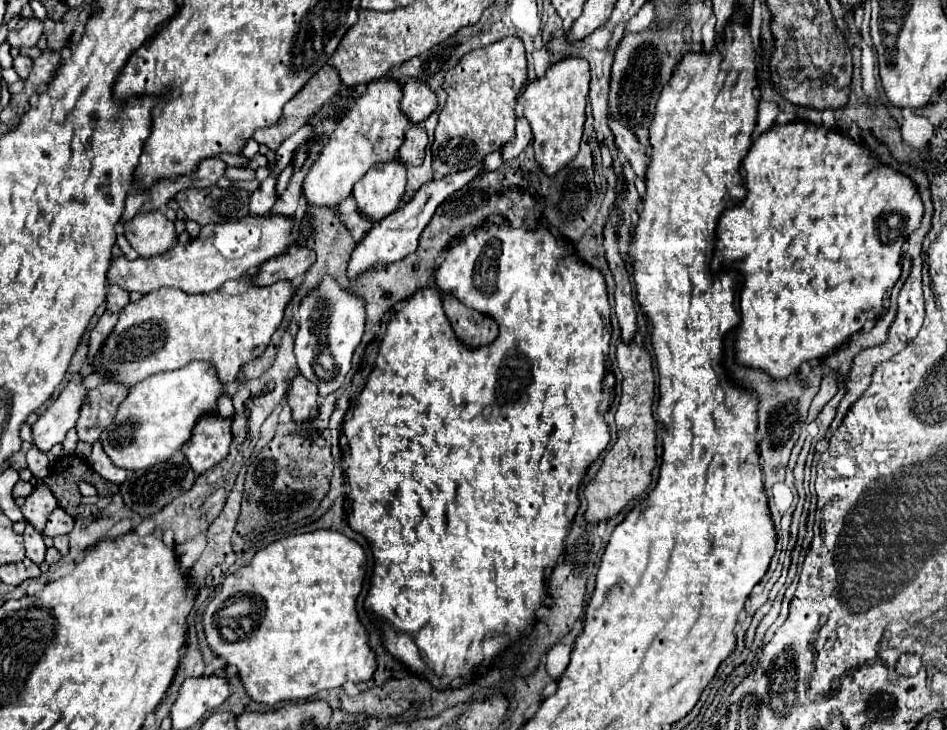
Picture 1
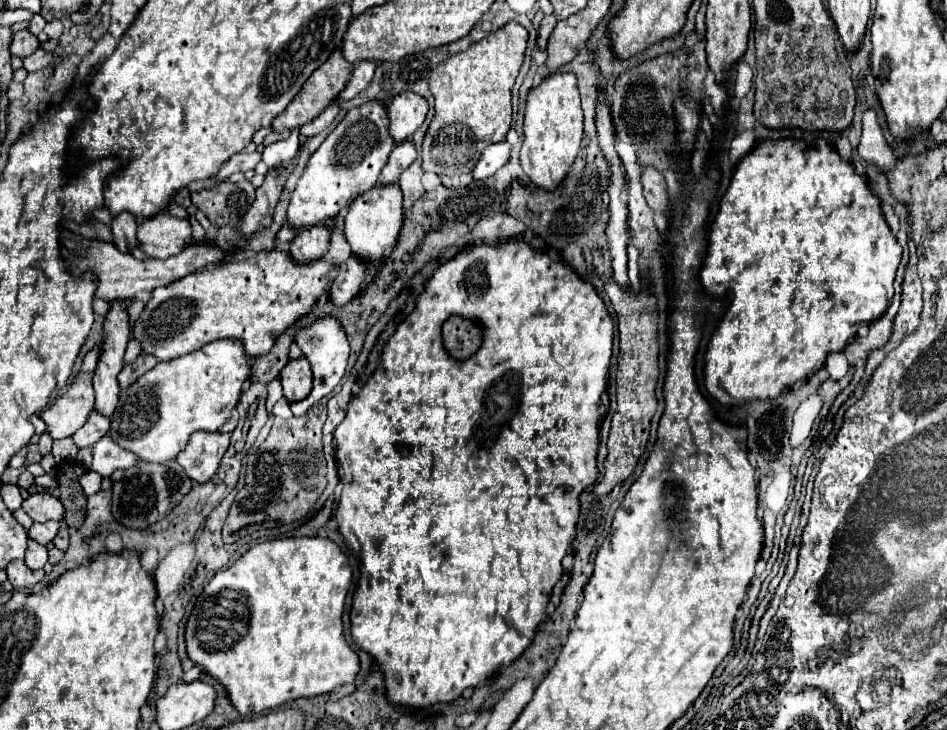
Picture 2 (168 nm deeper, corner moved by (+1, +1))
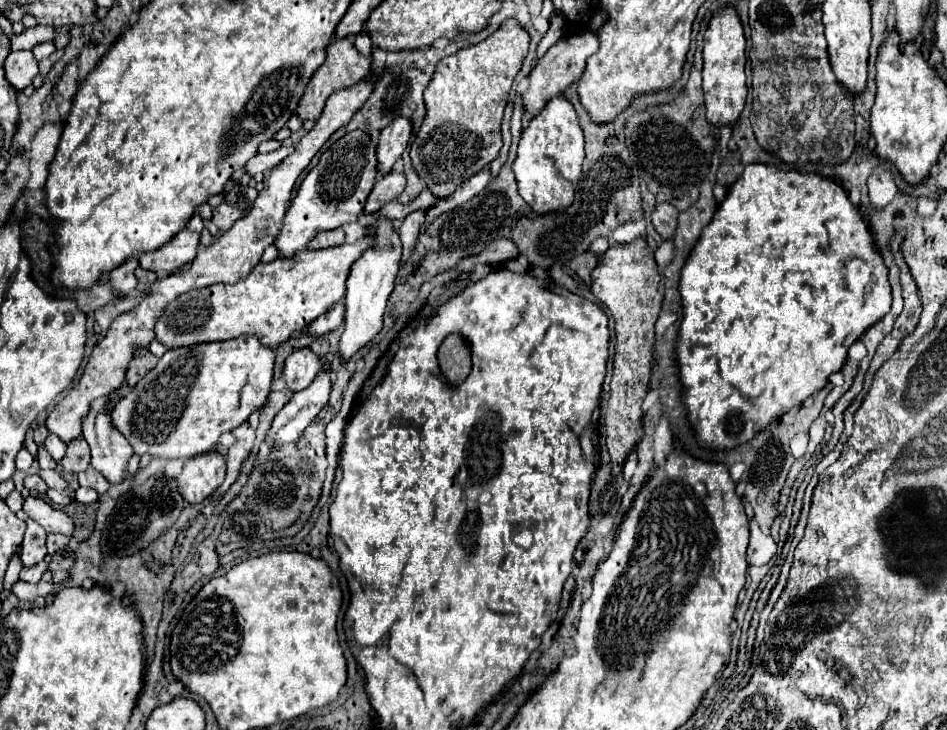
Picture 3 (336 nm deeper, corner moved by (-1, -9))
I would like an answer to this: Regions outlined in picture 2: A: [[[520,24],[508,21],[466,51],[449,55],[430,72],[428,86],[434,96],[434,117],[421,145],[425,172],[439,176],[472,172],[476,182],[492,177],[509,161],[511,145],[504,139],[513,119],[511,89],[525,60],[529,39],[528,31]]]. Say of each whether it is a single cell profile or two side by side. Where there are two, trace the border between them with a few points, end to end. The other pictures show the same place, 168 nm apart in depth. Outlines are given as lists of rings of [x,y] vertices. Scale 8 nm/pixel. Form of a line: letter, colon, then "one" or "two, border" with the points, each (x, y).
A: two, border (504, 141), (490, 144), (478, 157), (471, 171)

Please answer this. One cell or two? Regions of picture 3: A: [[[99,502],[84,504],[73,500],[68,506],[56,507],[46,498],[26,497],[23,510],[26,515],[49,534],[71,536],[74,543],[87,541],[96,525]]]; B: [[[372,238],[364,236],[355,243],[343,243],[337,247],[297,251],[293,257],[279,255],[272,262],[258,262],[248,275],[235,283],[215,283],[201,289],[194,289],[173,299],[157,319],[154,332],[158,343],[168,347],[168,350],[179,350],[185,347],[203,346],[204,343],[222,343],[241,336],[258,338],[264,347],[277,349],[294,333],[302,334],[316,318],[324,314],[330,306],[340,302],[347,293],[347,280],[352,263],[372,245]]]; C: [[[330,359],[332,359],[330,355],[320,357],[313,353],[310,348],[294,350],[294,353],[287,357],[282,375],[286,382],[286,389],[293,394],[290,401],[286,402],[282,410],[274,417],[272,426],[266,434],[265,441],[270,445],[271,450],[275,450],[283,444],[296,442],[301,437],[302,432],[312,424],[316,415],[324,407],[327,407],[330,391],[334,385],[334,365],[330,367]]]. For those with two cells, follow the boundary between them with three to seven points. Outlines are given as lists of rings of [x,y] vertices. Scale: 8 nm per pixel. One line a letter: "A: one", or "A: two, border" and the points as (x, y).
A: two, border (62, 508), (74, 525), (71, 536)
B: one
C: two, border (321, 357), (320, 367), (313, 380), (305, 388), (293, 394)

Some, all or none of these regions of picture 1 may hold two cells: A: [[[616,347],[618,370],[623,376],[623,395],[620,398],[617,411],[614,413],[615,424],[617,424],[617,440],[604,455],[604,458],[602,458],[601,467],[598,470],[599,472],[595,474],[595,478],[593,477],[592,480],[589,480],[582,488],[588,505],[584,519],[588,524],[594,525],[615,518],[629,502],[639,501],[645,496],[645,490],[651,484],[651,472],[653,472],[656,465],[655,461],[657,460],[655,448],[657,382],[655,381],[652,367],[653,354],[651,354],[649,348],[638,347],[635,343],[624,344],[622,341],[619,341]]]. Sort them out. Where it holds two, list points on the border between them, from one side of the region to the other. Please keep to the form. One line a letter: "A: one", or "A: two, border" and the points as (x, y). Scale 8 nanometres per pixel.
A: one

